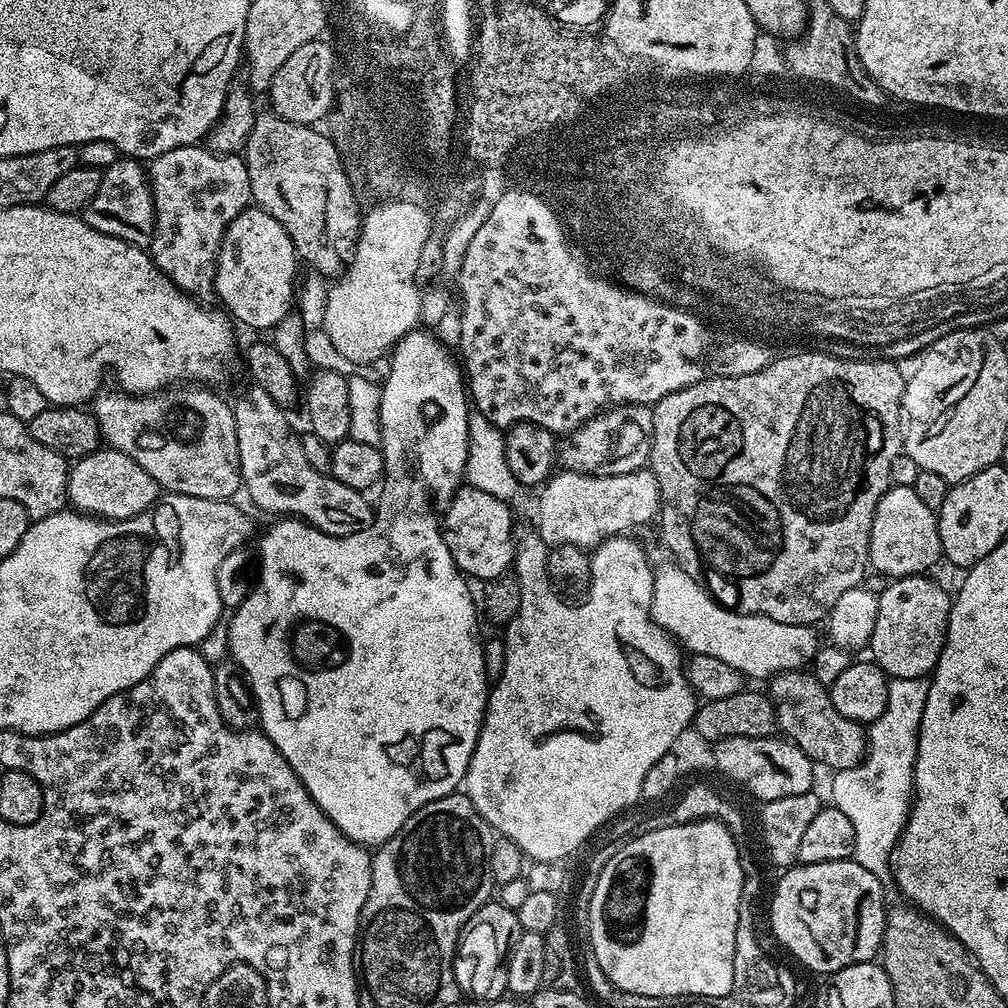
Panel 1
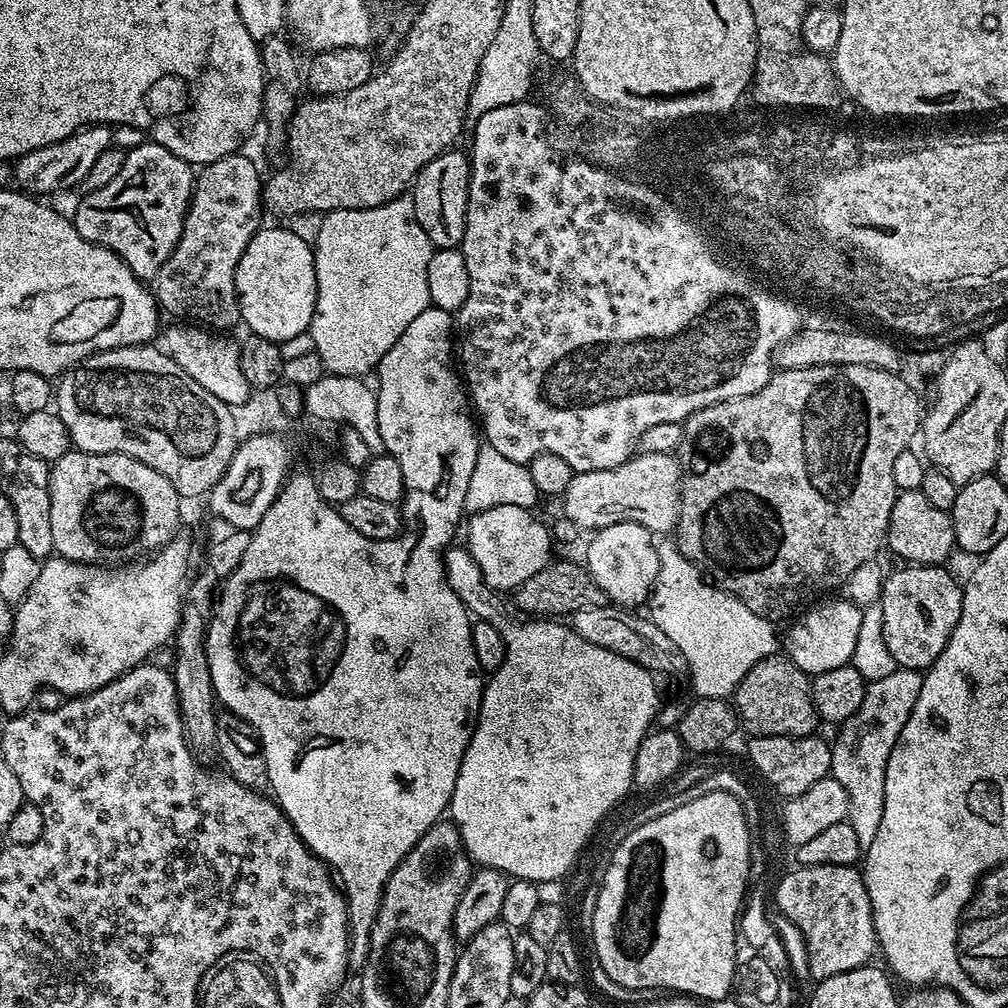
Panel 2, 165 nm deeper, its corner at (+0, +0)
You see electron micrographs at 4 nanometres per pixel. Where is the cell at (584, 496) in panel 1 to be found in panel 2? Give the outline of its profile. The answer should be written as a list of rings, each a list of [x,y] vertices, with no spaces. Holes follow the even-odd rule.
[[[640,452],[622,466],[610,470],[577,472],[566,486],[563,519],[599,530],[618,522],[638,522],[653,534],[671,533],[680,516],[680,462],[671,452]]]

